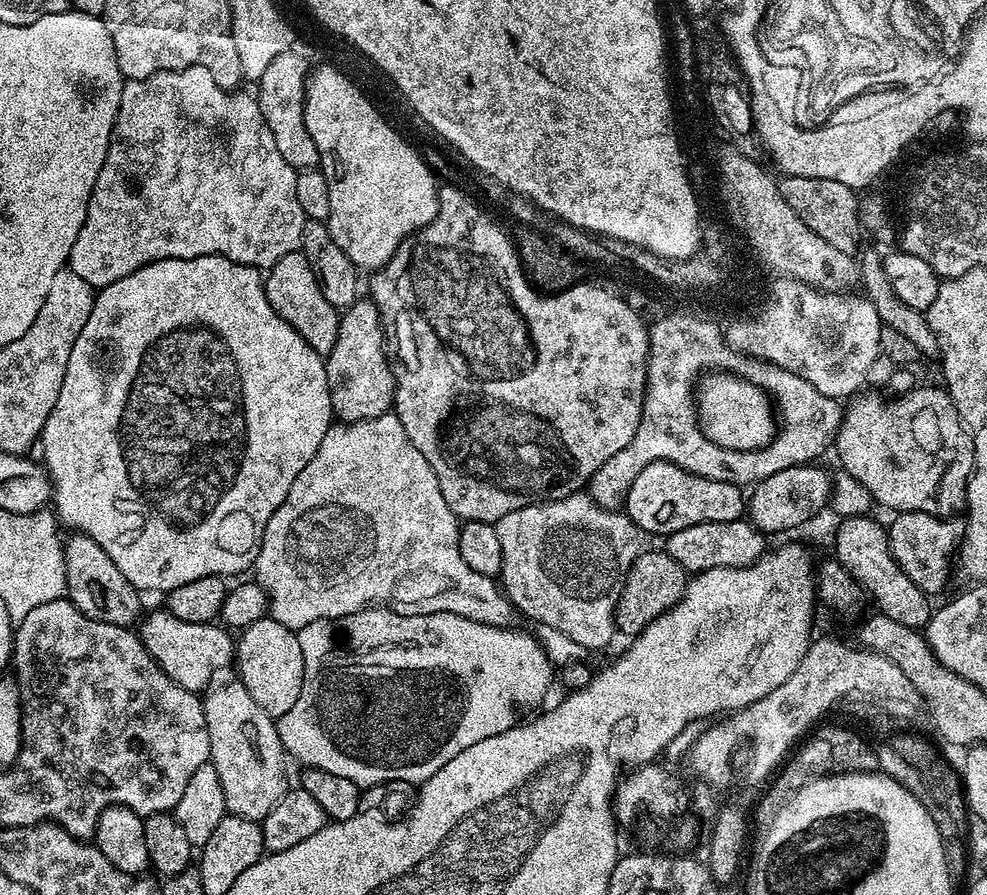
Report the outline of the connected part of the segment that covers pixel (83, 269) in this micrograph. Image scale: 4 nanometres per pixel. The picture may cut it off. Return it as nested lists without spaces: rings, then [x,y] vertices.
[[[206,66],[155,72],[150,74],[150,78],[129,80],[122,90],[122,102],[118,102],[118,114],[110,146],[106,150],[106,162],[102,162],[102,170],[98,170],[98,182],[94,182],[94,190],[90,194],[86,222],[82,222],[78,238],[74,238],[67,267],[72,268],[74,274],[78,274],[78,278],[86,278],[93,290],[110,286],[110,282],[118,282],[118,278],[126,278],[126,274],[134,274],[134,270],[159,260],[193,260],[199,256],[225,256],[230,262],[238,262],[251,268],[273,268],[283,256],[301,247],[300,239],[304,233],[306,217],[302,206],[298,206],[298,193],[294,190],[296,173],[297,169],[292,168],[290,162],[286,162],[286,158],[282,158],[282,153],[274,143],[274,134],[270,134],[270,126],[266,126],[262,118],[259,99],[255,95],[247,96],[244,90],[229,90],[218,86],[218,82],[214,82],[214,74],[210,74]]]

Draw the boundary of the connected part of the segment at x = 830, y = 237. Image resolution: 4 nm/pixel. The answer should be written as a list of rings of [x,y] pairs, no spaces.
[[[781,175],[778,180],[782,198],[794,213],[814,233],[835,249],[855,253],[862,233],[862,204],[856,196],[857,189],[846,186],[846,182],[834,182],[830,178],[802,178]]]

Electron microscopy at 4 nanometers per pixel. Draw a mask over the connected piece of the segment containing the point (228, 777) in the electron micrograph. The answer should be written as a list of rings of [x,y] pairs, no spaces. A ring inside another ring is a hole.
[[[220,670],[213,675],[202,703],[210,734],[210,763],[218,770],[218,782],[222,782],[225,809],[233,816],[264,821],[290,788],[284,773],[284,743],[280,741],[276,720],[254,702],[232,670]]]

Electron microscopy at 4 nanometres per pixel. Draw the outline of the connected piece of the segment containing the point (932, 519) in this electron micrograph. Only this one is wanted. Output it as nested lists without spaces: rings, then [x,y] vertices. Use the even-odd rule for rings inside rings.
[[[900,512],[897,520],[893,524],[887,525],[888,545],[892,551],[893,558],[898,562],[904,573],[926,594],[940,592],[948,584],[948,575],[954,572],[954,557],[957,555],[960,541],[962,539],[962,528],[958,523],[948,520],[952,518],[941,518],[940,516],[931,516],[929,512]]]

